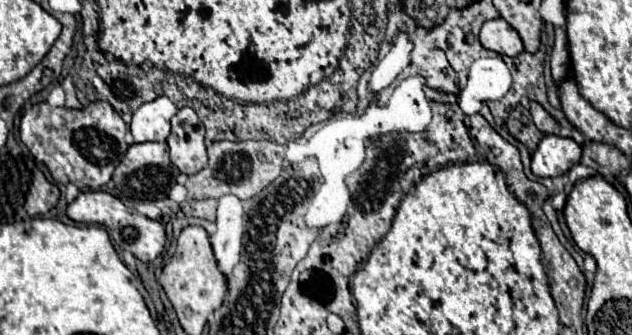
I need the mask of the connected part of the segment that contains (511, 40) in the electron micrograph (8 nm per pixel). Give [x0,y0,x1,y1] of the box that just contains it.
[481,17,523,57]

